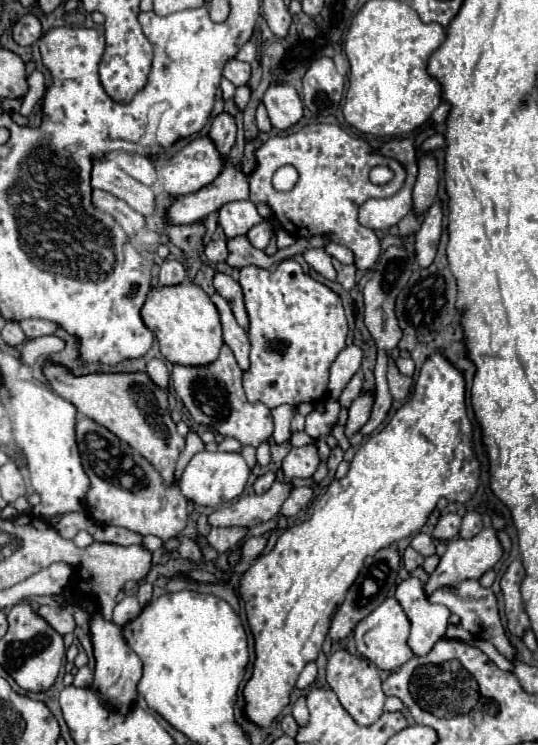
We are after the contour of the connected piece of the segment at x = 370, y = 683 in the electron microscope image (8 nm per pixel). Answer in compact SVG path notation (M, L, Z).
M335 651L327 663L327 683L339 697L343 709L355 719L357 725L371 725L381 717L385 693L381 691L379 671L369 659L351 655L349 651Z

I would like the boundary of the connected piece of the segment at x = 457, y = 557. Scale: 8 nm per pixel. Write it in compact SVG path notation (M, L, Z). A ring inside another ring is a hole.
M493 527L483 529L473 539L453 539L447 545L447 551L441 557L437 569L431 573L429 581L425 583L425 593L431 595L431 591L437 591L443 585L455 585L455 583L461 583L461 581L467 581L467 579L479 579L485 571L489 571L501 559L501 553L503 553L503 549L497 541L497 535L495 535Z

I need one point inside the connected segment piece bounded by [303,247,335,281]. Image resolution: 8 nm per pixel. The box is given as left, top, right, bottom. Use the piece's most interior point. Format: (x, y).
(318, 259)

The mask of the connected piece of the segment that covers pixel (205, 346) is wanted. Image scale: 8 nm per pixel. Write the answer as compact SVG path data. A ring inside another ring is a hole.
M181 283L175 287L155 287L141 309L141 317L157 337L163 357L173 365L183 363L187 367L201 367L219 357L219 347L223 345L219 313L199 285Z

